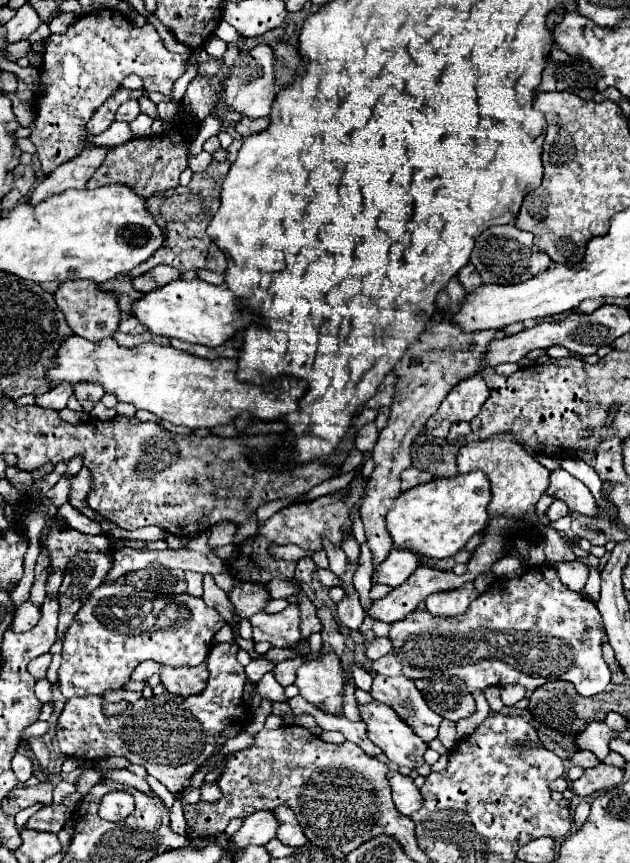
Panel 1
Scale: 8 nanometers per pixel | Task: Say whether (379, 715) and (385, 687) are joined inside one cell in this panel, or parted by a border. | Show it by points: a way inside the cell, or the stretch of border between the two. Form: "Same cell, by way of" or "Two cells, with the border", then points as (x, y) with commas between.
Two cells, with the border (374, 700), (377, 700), (378, 702), (388, 705), (390, 708), (392, 708), (392, 710), (416, 733), (416, 736), (419, 736), (427, 745), (429, 745)

